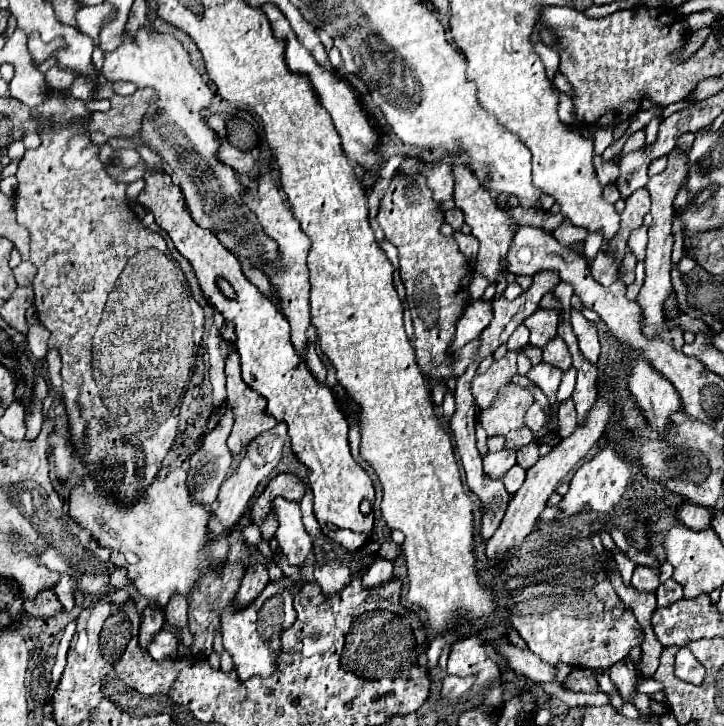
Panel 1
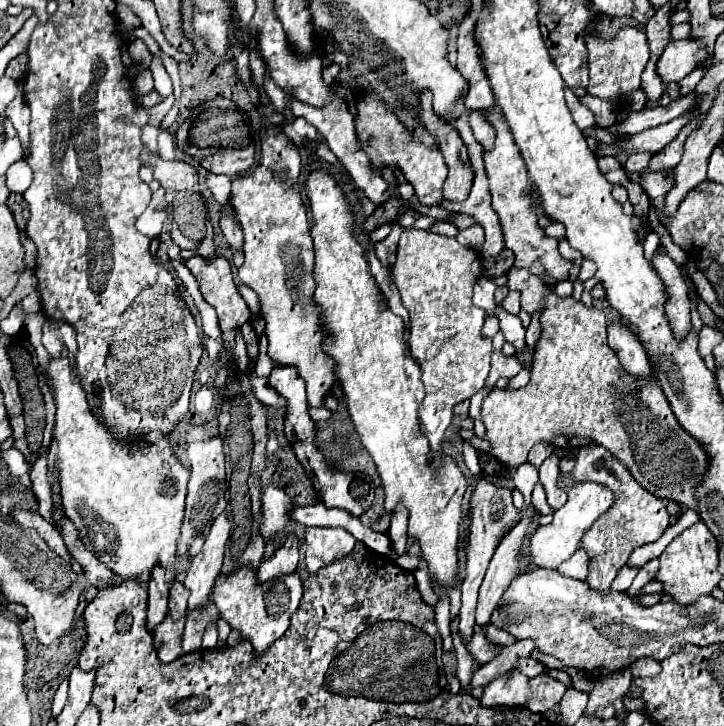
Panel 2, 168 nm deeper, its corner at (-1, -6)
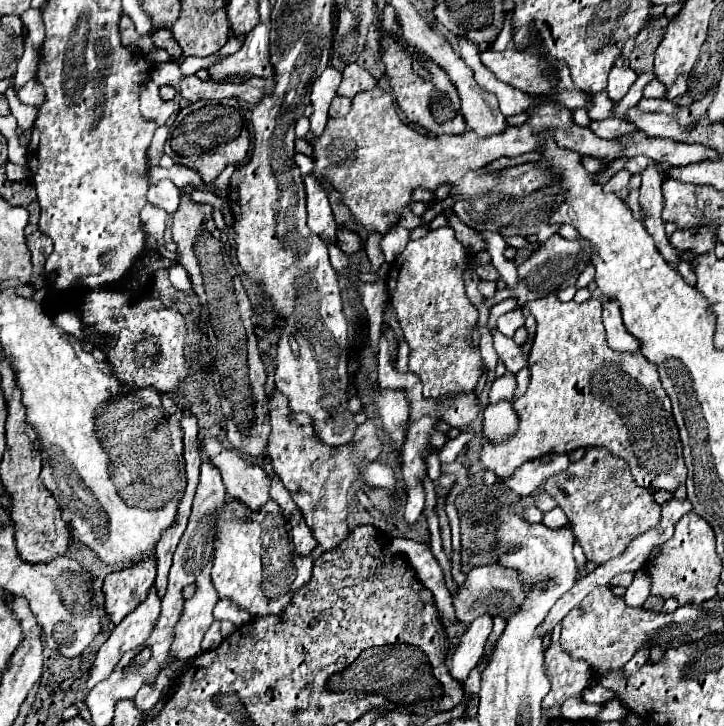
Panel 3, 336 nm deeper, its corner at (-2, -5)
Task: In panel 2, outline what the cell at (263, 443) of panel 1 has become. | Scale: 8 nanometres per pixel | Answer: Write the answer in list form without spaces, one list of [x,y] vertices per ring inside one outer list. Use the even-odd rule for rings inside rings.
[[[222,512],[218,518],[214,518],[210,532],[206,536],[204,548],[192,560],[192,566],[184,578],[184,586],[190,590],[190,598],[188,598],[190,610],[206,604],[210,600],[210,590],[214,586],[214,580],[220,574],[224,546],[230,538],[230,530],[232,530],[232,526],[230,526],[228,514]]]

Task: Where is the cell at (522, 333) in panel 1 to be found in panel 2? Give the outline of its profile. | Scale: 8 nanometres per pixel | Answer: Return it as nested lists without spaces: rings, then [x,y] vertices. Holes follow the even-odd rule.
[[[496,308],[494,312],[488,312],[488,314],[496,314],[500,318],[500,330],[504,332],[506,342],[510,342],[516,348],[516,354],[520,354],[526,348],[526,342],[524,342],[526,330],[524,330],[520,318],[514,314],[508,314],[504,308]]]

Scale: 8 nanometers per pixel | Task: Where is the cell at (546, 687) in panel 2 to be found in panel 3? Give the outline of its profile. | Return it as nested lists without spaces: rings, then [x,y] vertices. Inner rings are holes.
[[[559,641],[549,643],[545,651],[545,661],[547,673],[551,677],[551,691],[543,699],[545,709],[559,707],[565,699],[579,695],[593,679],[591,667],[585,661],[573,659],[567,651],[563,651]]]

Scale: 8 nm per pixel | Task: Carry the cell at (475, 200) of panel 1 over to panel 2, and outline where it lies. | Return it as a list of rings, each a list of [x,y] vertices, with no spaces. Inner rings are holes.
[[[430,92],[422,96],[422,114],[420,122],[432,130],[436,142],[440,144],[440,152],[448,164],[448,180],[444,182],[444,198],[450,202],[464,202],[470,196],[474,170],[468,160],[468,150],[462,138],[458,136],[458,130],[442,122],[432,110]]]

